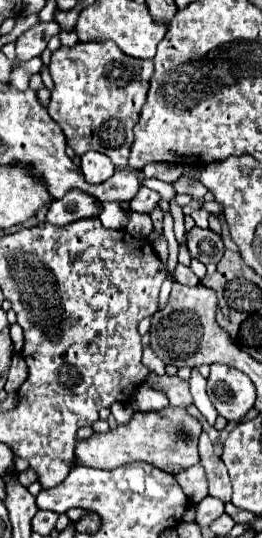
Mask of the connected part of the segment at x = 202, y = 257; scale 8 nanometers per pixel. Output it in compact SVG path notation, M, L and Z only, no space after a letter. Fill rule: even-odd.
M194 226L188 234L188 248L190 248L190 254L192 258L200 260L202 264L210 264L210 262L218 262L224 254L224 244L222 244L222 238L212 232L210 228L198 228Z

